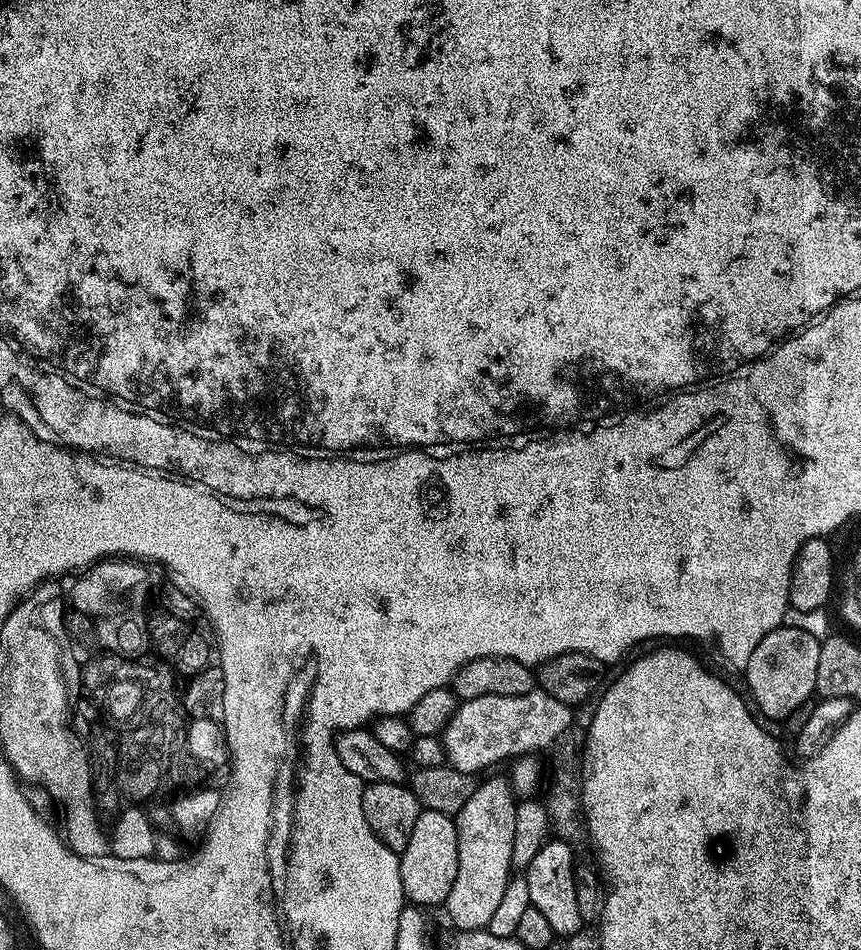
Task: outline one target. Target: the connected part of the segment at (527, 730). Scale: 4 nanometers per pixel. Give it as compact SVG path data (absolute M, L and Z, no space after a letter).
M539 690L517 696L490 694L486 698L470 698L457 703L456 713L450 718L442 733L447 763L460 772L477 774L476 772L498 763L499 760L507 761L509 758L536 754L539 753L539 748L551 749L553 742L574 722L572 712L573 709L569 705L558 702L558 698L550 698L550 694Z

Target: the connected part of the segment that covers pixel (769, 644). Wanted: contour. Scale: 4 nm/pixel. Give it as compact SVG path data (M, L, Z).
M781 626L766 634L766 638L754 646L754 654L750 654L750 662L742 673L749 682L750 694L766 718L787 721L798 706L813 699L818 678L820 641L821 637L806 634L806 630Z

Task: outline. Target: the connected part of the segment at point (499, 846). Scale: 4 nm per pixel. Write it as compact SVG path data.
M492 776L489 780L480 780L477 783L474 794L470 794L466 806L454 819L456 833L458 834L458 876L454 878L454 886L450 886L450 894L446 901L448 916L452 919L453 929L462 932L479 932L487 929L497 907L501 905L502 896L510 881L513 871L512 854L514 848L514 814L518 800L514 795L507 779L500 776Z

